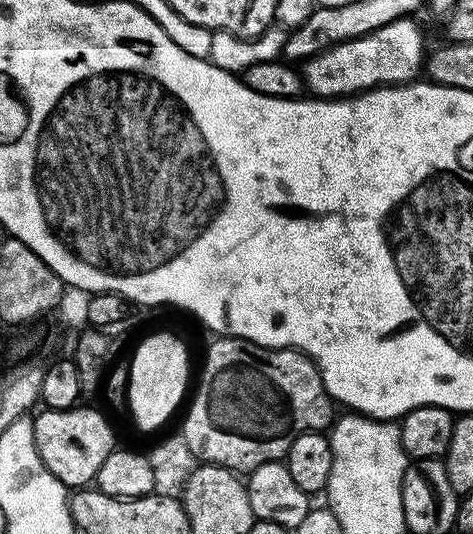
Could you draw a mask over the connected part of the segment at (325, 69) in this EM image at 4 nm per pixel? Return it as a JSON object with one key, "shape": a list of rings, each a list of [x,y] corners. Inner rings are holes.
{"shape":[[[414,17],[399,18],[359,38],[339,42],[302,63],[302,85],[316,98],[338,100],[380,86],[407,84],[425,62],[423,34]]]}

